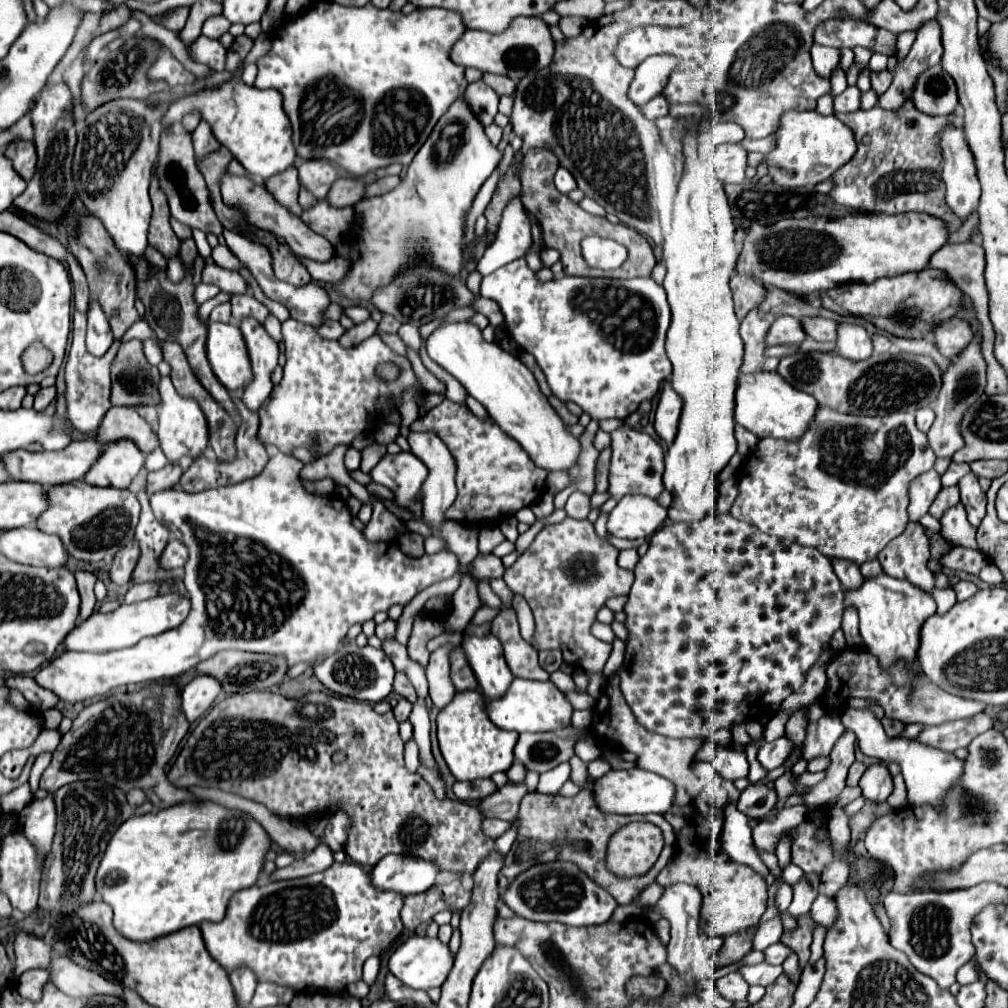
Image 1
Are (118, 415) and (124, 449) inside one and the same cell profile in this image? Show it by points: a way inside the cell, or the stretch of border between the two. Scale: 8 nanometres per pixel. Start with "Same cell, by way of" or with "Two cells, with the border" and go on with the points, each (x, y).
Two cells, with the border (103, 444), (112, 441), (118, 441), (118, 439), (121, 438), (129, 437), (131, 440), (134, 440), (137, 443), (137, 446), (146, 455)

